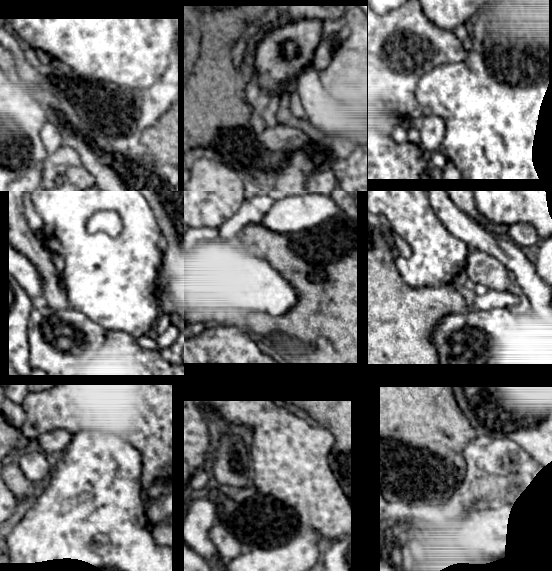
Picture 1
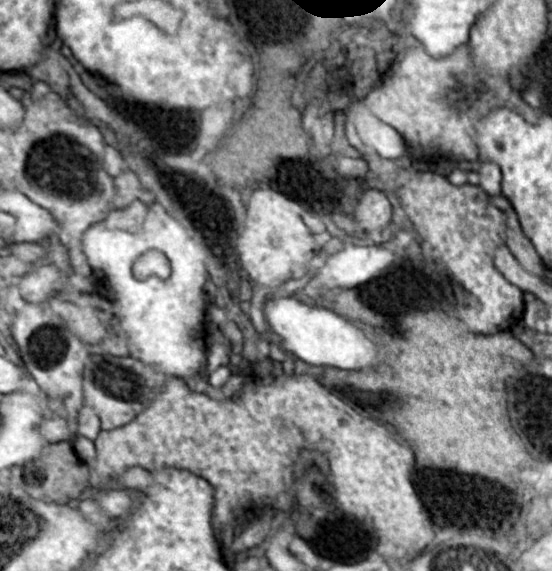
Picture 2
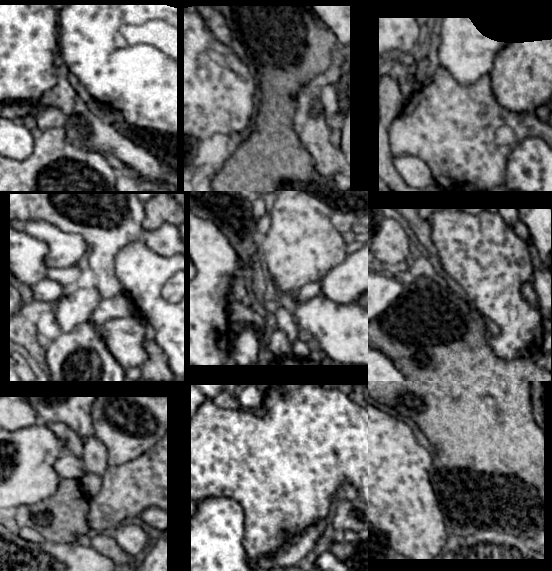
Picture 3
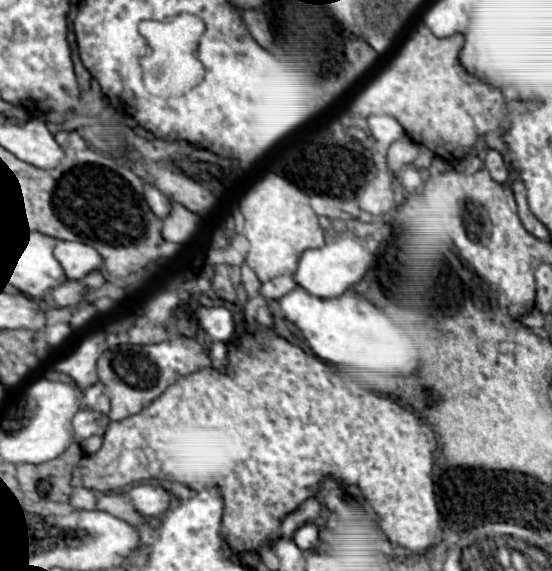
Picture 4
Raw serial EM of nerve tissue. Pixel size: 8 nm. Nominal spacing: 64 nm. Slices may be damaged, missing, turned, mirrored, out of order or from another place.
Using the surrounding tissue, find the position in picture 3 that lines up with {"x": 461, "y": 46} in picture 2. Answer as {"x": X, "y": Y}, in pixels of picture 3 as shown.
{"x": 485, "y": 73}

